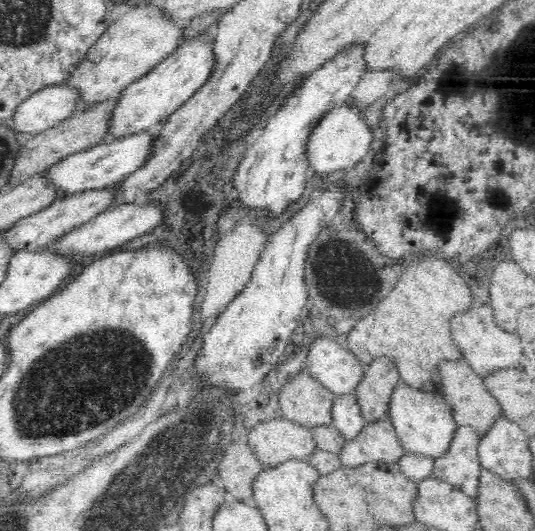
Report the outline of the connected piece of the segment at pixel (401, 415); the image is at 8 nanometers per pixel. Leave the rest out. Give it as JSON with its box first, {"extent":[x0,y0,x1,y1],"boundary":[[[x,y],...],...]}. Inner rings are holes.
{"extent":[386,379,457,459],"boundary":[[[402,379],[397,381],[389,395],[386,415],[392,422],[400,445],[406,453],[426,455],[431,459],[444,455],[457,426],[451,407],[442,393],[432,388],[412,387]]]}

